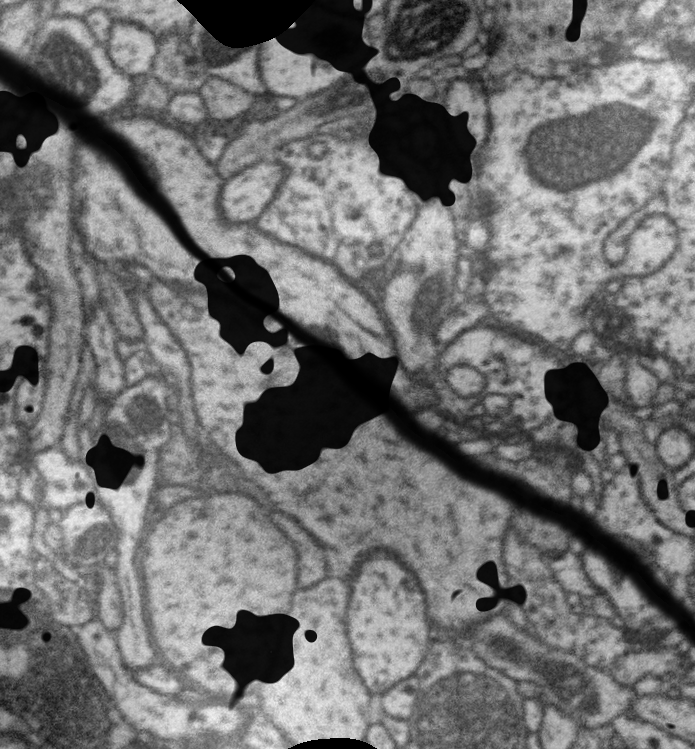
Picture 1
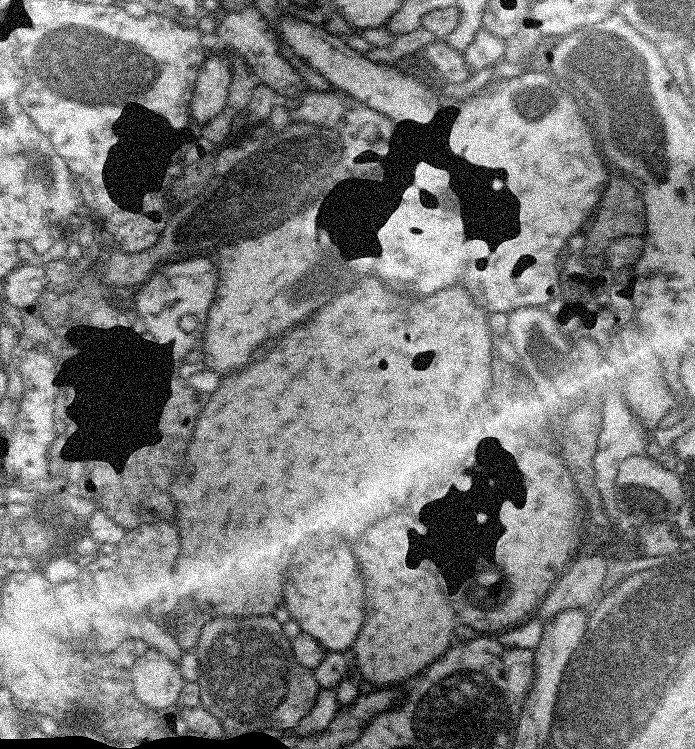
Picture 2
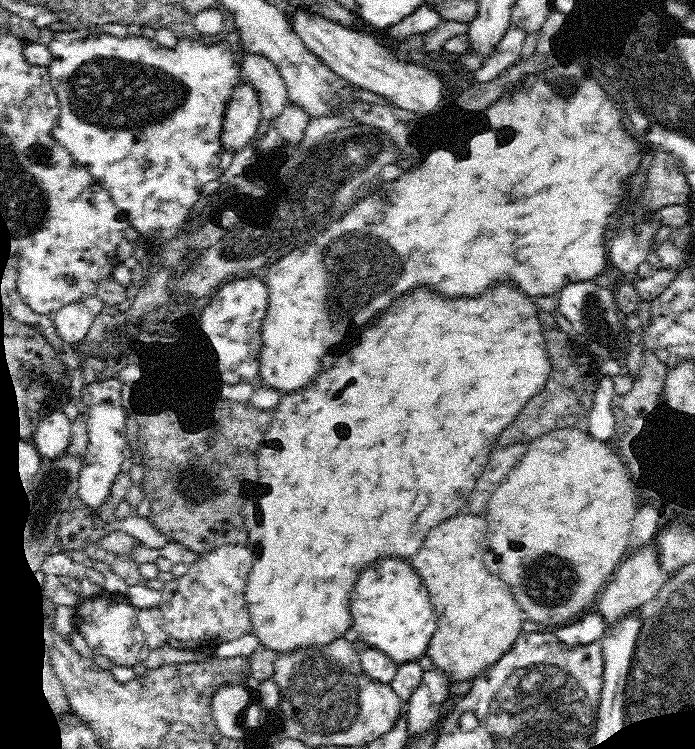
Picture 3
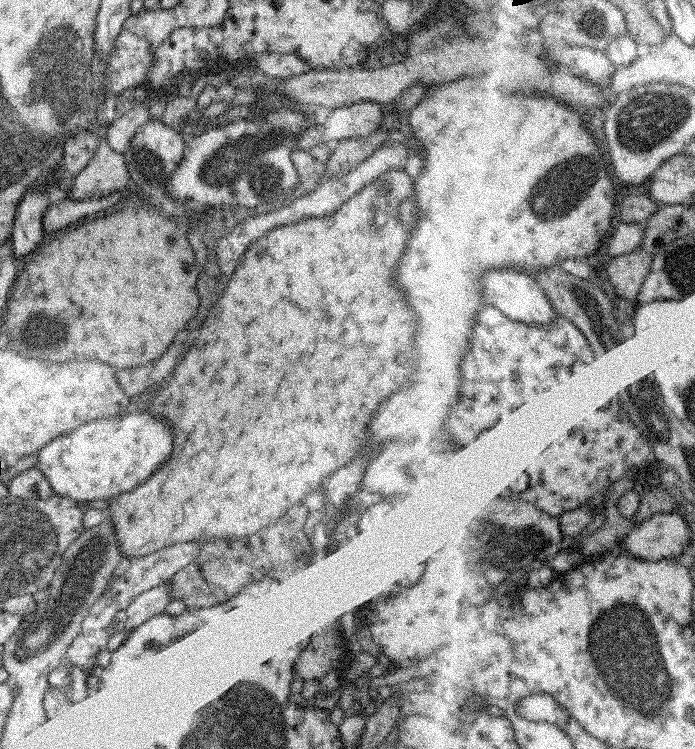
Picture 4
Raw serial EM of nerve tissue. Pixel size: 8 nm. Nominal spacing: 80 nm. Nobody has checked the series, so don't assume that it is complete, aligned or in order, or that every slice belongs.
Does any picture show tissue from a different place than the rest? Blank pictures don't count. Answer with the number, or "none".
none

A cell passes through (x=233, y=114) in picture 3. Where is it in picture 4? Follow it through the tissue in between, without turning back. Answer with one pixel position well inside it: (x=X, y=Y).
(x=664, y=535)

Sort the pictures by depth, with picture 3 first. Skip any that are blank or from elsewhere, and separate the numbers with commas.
3, 2, 1, 4

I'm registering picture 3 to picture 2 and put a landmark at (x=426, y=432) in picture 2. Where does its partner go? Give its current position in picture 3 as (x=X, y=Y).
(x=493, y=422)

